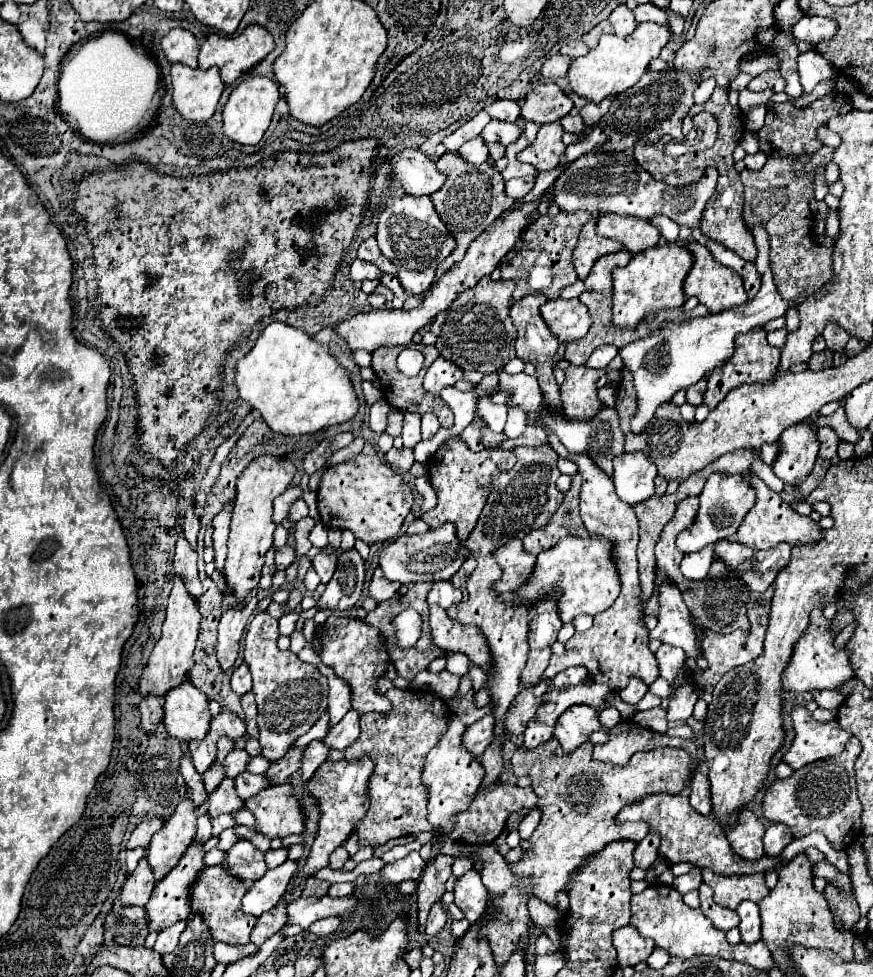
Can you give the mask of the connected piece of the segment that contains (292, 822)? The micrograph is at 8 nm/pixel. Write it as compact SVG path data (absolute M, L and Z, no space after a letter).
M290 783L272 785L250 797L244 805L256 817L258 833L270 839L300 835L304 831L306 817Z

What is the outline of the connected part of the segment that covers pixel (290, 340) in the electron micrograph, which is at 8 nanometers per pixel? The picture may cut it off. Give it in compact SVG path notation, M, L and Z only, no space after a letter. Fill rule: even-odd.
M270 323L252 351L236 367L240 397L260 411L268 427L282 435L308 435L330 425L346 423L358 413L348 371L330 355L328 347L316 343L304 329L286 323Z

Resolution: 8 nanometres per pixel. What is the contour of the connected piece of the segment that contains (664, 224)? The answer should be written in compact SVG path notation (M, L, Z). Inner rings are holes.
M654 217L654 219L650 219L650 223L654 223L654 227L658 227L658 229L660 229L662 237L664 237L666 241L670 241L670 243L678 241L680 227L678 227L670 217Z

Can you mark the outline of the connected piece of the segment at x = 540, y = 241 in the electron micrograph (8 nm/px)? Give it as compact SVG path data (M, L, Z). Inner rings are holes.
M556 213L554 217L540 215L518 239L512 253L504 257L500 263L502 279L512 279L516 283L514 299L522 299L524 295L544 293L548 299L558 299L560 291L572 285L578 275L572 265L572 251L576 247L580 229L588 221L598 221L598 213Z

